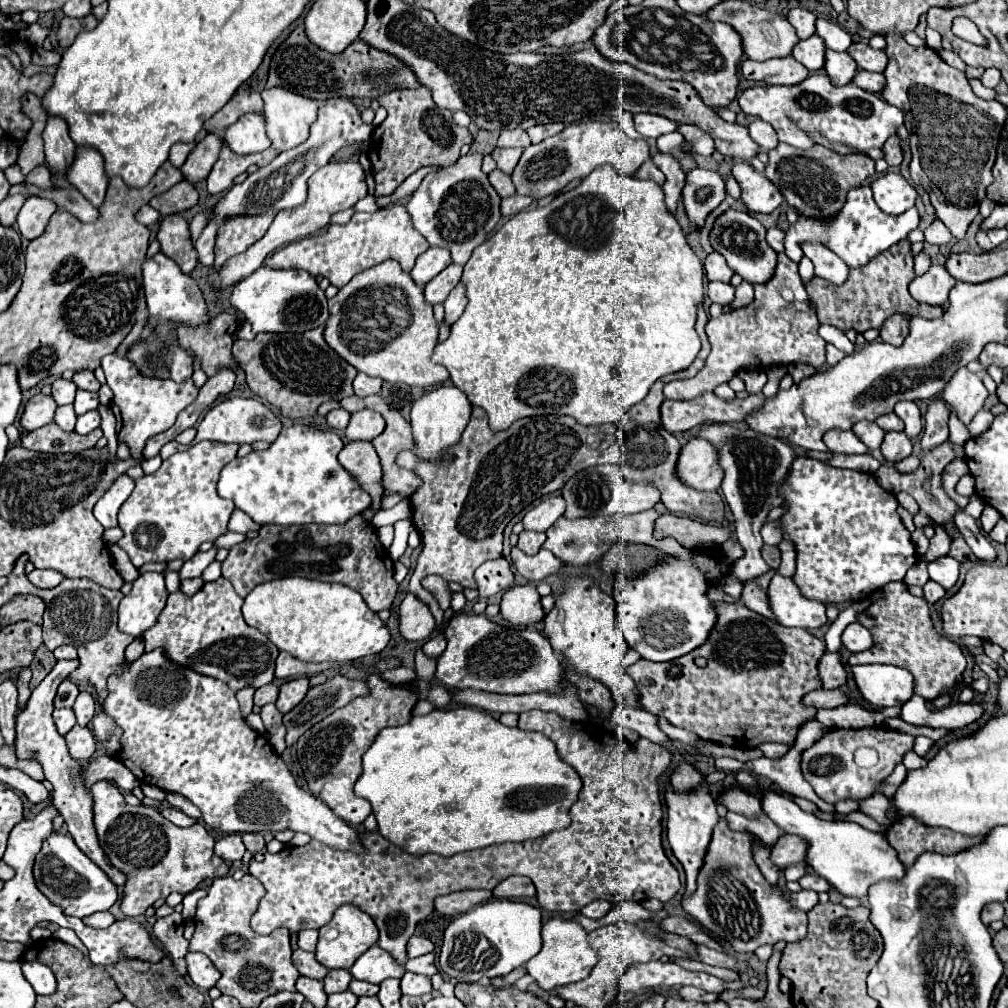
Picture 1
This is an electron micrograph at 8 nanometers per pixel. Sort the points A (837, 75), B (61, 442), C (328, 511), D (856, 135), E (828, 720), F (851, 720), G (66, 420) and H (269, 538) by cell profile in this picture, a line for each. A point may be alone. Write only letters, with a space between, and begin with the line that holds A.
A
B
C
D
E F
G
H

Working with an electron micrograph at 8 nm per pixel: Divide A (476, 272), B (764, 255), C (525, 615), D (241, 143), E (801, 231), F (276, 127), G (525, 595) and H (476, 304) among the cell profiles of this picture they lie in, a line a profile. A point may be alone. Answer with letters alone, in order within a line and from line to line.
A H
B
C G
D
E
F

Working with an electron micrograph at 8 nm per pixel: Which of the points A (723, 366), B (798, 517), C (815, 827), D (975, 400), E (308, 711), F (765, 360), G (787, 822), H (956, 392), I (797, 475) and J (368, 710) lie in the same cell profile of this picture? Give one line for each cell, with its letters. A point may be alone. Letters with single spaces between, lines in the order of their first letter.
A F
B I
C G
D H
E
J

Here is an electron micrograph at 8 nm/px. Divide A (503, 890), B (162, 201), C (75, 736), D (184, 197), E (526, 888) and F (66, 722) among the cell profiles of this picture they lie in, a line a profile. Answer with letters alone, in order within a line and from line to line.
A E
B D
C
F

